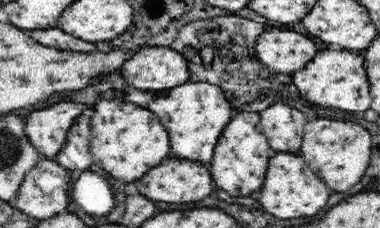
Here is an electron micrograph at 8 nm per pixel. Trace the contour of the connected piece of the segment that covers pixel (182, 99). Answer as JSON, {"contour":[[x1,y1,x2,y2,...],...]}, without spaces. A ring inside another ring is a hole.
{"contour":[[114,72,114,76,110,76,106,80,114,82,116,90,122,88,122,92,125,93,124,100,136,103,138,106,144,106,144,108,152,110,160,118,160,122,168,130,170,148,172,148,174,156,188,158,188,160,198,160,198,162,208,162,212,158,216,142,218,142,224,126,232,118,230,104,226,102,226,98,222,94,223,90,220,90,219,86,209,82,187,82,161,92,150,92,133,89,131,86,124,86,124,82,120,82,118,72],[156,94,162,96,162,98,156,98]]}

